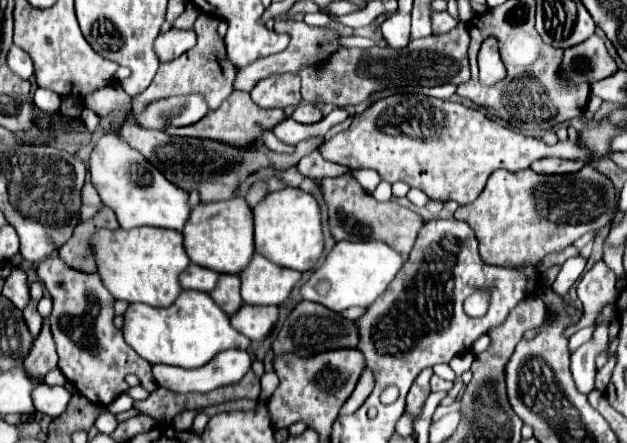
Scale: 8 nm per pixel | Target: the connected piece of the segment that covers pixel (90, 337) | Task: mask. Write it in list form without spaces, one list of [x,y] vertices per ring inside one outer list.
[[[57,255],[47,257],[37,267],[37,277],[47,287],[53,299],[53,313],[49,317],[53,339],[59,355],[59,369],[71,381],[77,391],[93,401],[95,405],[107,407],[119,395],[127,393],[129,385],[125,377],[135,373],[145,389],[155,389],[155,379],[151,377],[151,365],[139,357],[123,339],[123,331],[113,325],[115,297],[105,289],[99,275],[75,273],[67,269]]]

